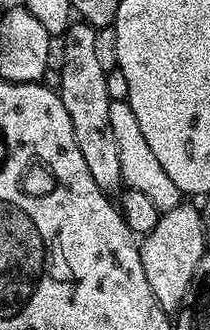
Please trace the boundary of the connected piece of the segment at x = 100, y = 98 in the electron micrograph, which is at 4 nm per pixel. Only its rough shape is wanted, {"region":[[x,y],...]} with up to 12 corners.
{"region":[[98,30],[63,35],[59,92],[104,193],[123,185]]}

